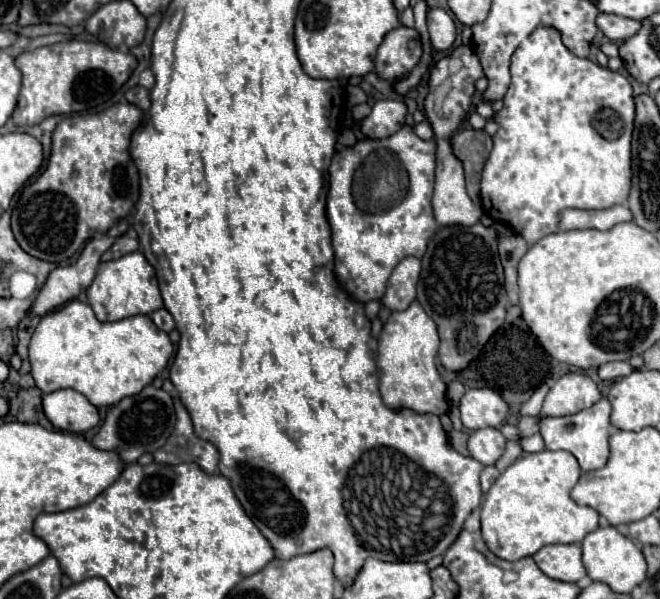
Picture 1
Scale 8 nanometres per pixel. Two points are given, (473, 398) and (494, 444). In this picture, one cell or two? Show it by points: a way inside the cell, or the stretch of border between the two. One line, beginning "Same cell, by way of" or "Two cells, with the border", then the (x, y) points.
Two cells, with the border (470, 432), (474, 432), (478, 429), (485, 429), (486, 427), (499, 428)

